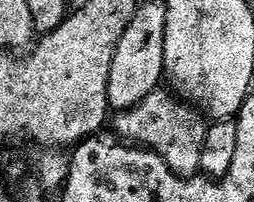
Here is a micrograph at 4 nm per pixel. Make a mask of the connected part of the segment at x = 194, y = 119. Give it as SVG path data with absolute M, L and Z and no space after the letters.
M163 92L150 93L133 108L116 112L113 117L114 136L136 147L151 150L165 159L174 173L180 177L190 177L200 172L201 151L207 147L209 125L198 109L188 105L174 92Z

